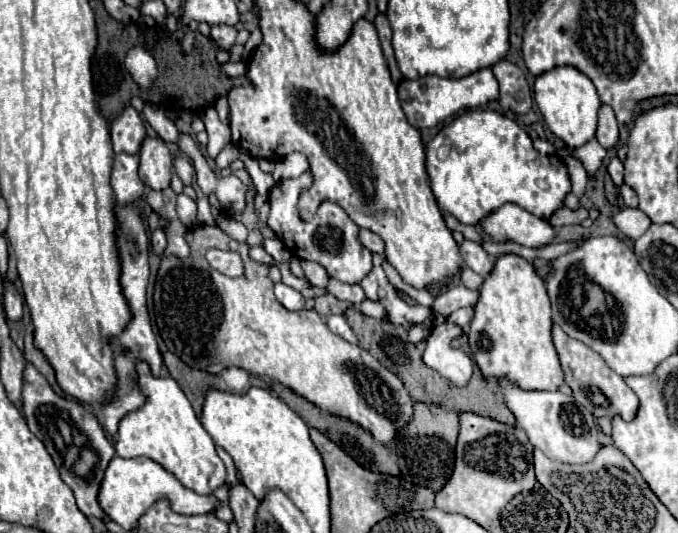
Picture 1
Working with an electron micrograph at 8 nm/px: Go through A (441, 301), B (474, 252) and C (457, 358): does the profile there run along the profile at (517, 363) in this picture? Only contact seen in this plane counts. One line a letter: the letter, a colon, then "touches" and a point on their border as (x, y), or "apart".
A: touches (478, 299)
B: touches (492, 269)
C: touches (472, 359)

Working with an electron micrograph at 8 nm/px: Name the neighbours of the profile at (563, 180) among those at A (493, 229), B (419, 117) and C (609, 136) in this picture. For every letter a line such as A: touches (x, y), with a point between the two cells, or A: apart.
A: touches (519, 207)
B: touches (464, 110)
C: apart

